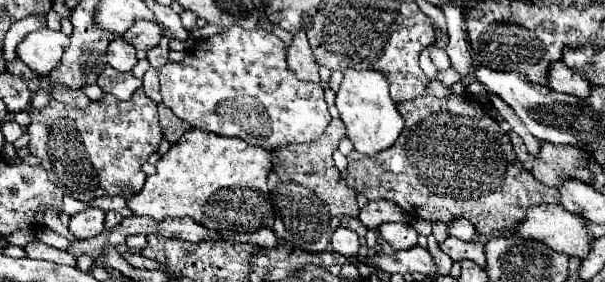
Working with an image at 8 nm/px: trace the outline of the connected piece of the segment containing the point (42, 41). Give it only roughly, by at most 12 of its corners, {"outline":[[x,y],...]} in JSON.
{"outline":[[39,29],[17,45],[17,57],[49,75],[61,61],[69,37]]}

